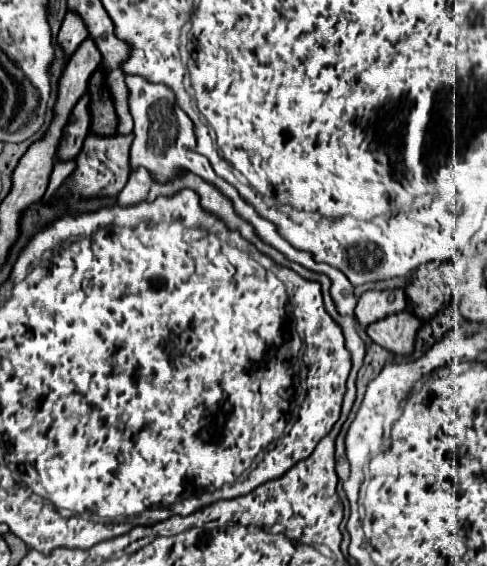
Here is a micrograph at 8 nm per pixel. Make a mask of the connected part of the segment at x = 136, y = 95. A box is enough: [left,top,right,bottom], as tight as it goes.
[126,76,356,316]

